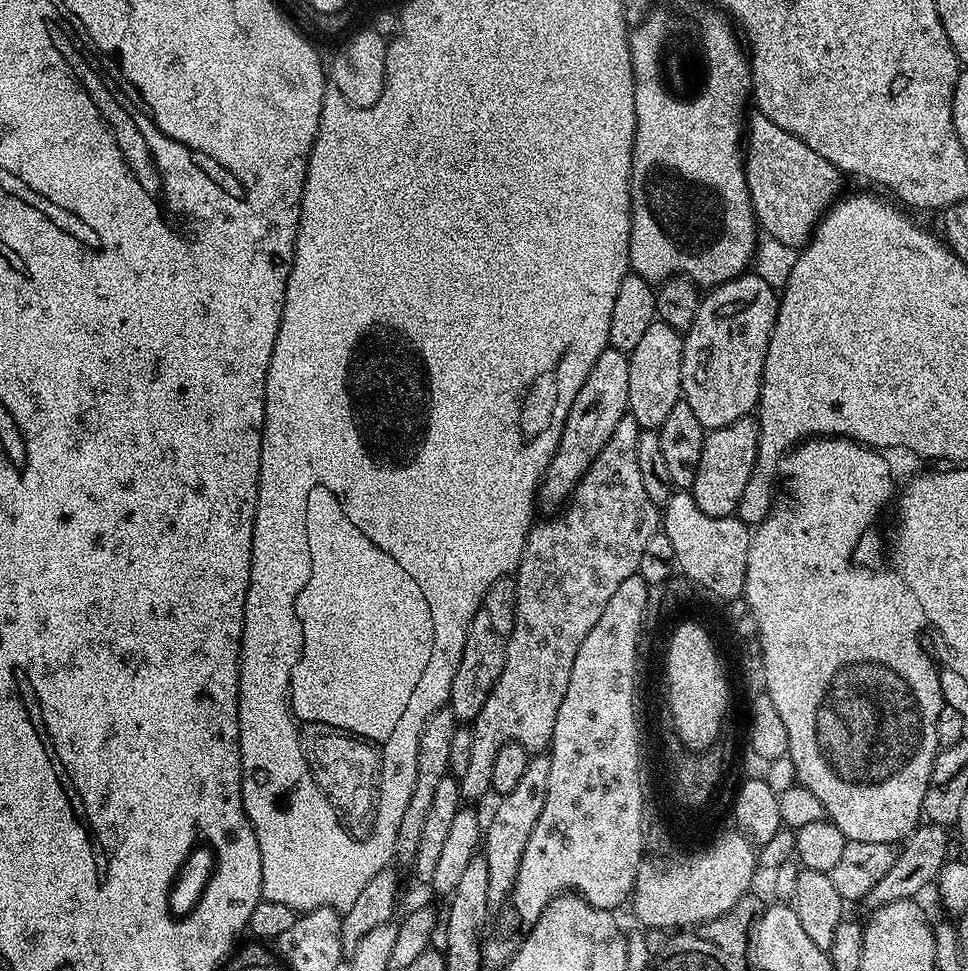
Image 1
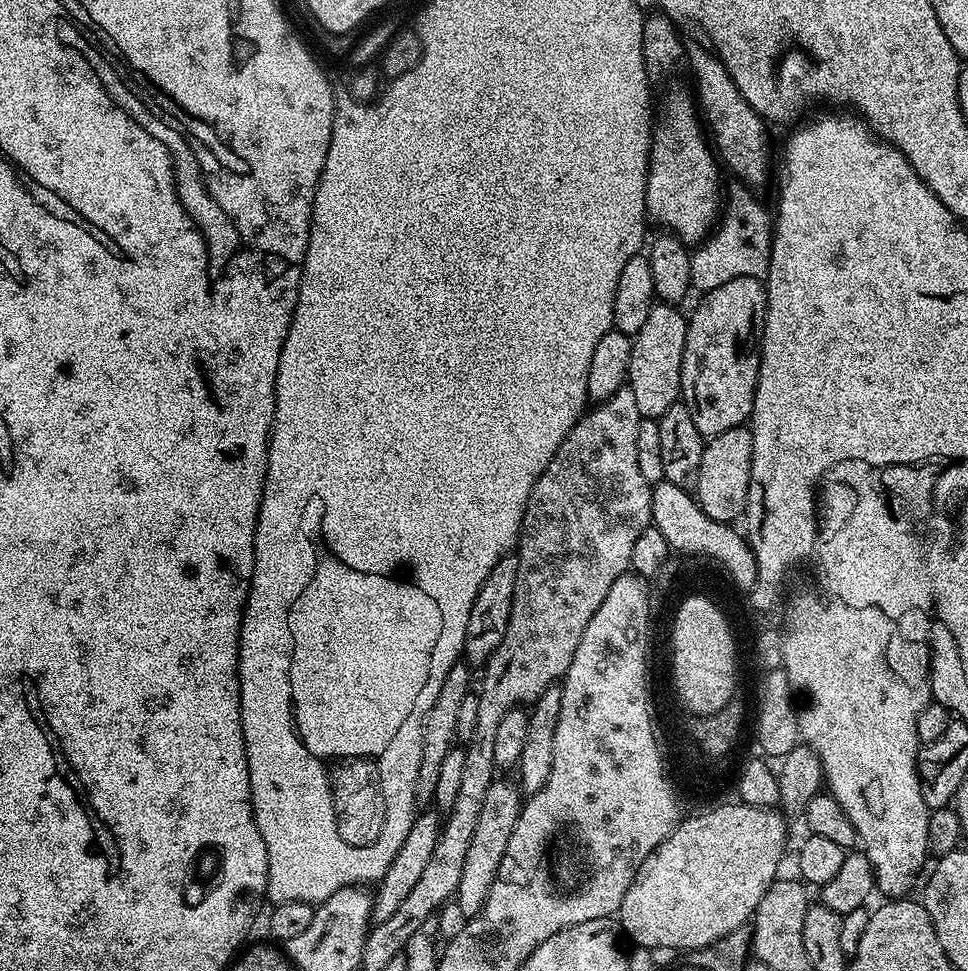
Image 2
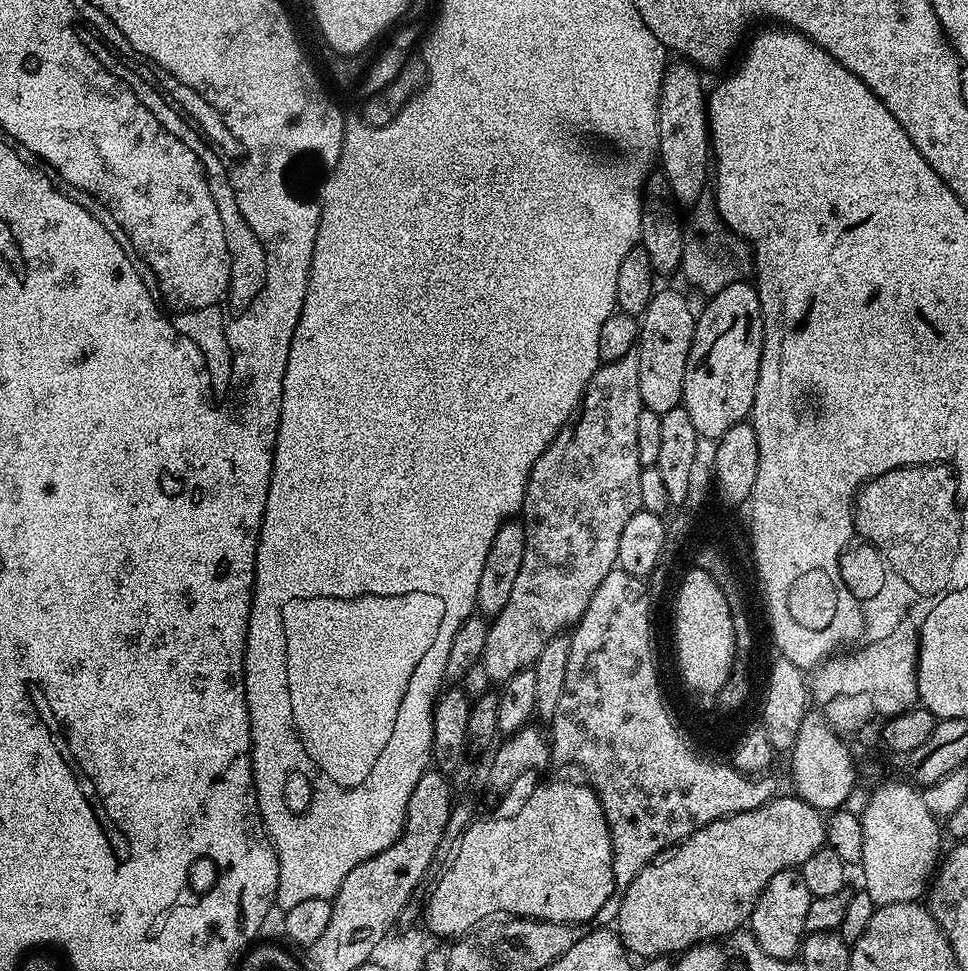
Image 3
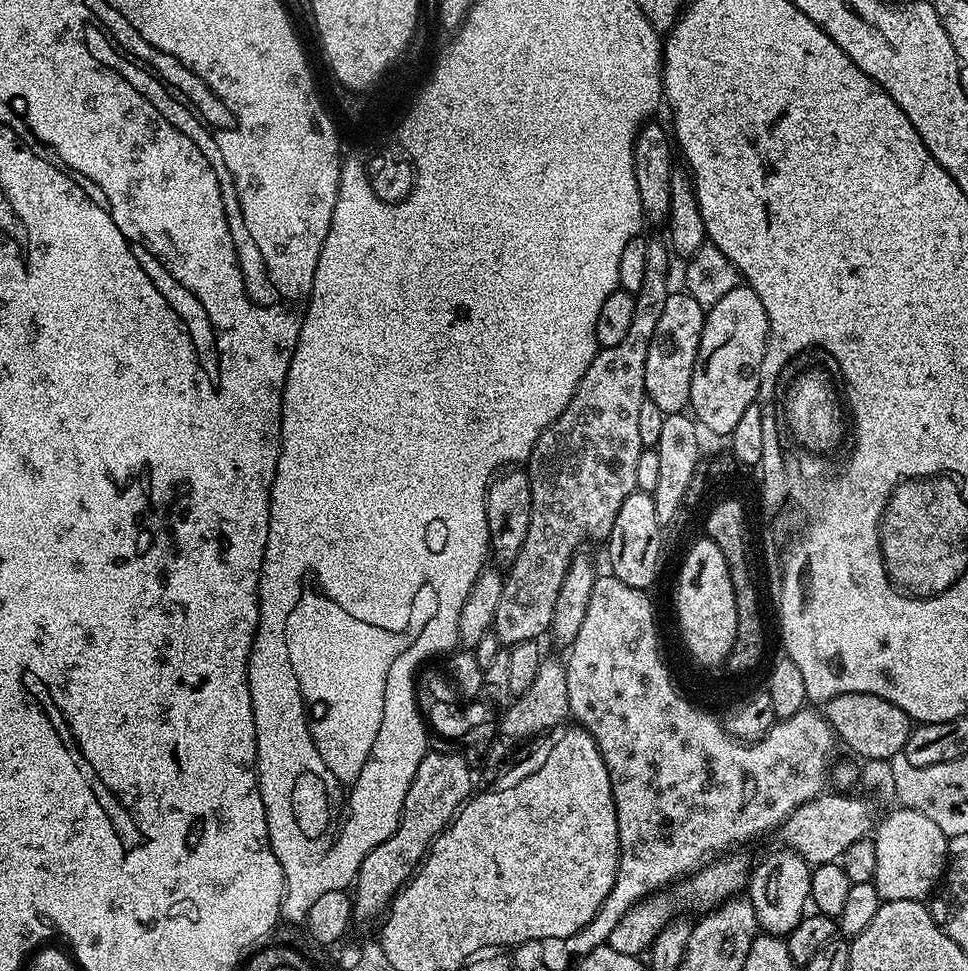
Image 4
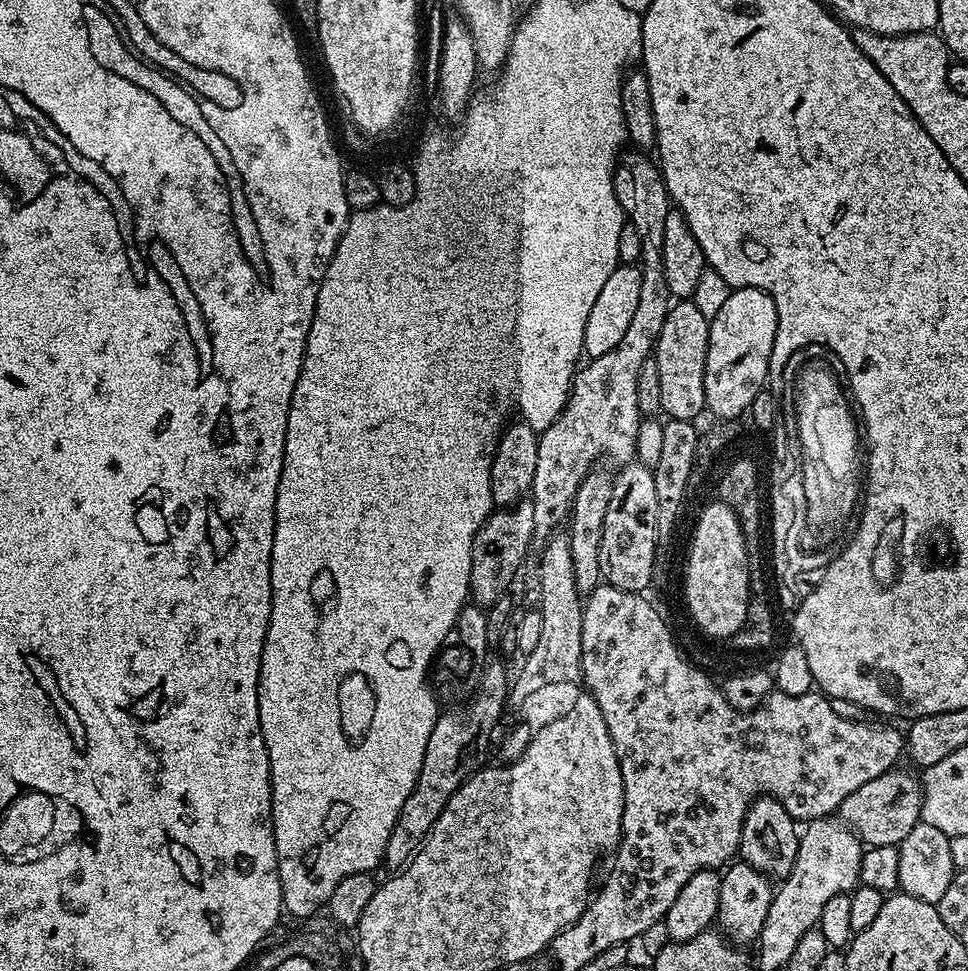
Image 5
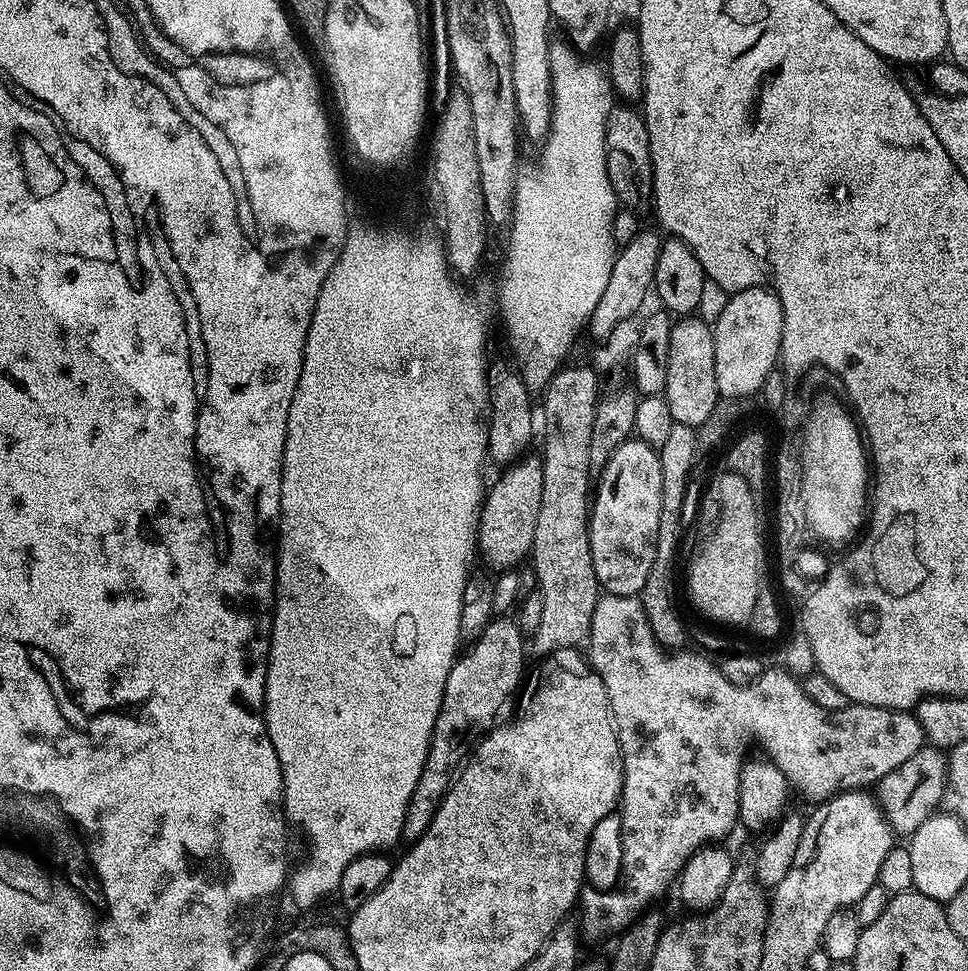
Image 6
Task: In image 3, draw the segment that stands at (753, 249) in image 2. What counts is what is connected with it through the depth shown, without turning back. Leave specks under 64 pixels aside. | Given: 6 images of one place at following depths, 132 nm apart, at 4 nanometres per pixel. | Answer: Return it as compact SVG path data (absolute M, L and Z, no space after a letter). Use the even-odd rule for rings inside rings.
M706 194L691 209L692 212L686 216L686 223L683 225L684 245L682 246L682 262L680 263L680 272L685 276L694 287L700 292L715 294L720 292L726 286L743 281L744 276L753 271L754 256L750 251L750 245L747 240L741 240L734 232L729 232L724 227L720 216L716 213L716 206L711 195Z

